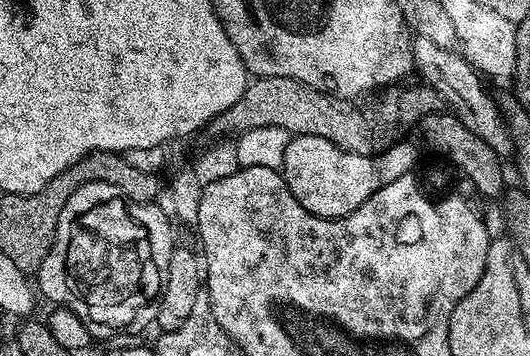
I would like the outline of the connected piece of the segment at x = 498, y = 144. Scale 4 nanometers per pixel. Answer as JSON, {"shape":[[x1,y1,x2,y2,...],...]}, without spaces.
{"shape":[[416,37,412,42,412,63,415,72,420,72,419,80,428,85,440,96,445,106,449,105,451,112,465,125,482,143,486,143,497,157,501,159,511,158,514,150,512,136,508,130,508,122,500,111,499,104,484,90,485,82,481,74,465,59,463,53,456,49,438,47,438,43,432,43,430,39]]}

